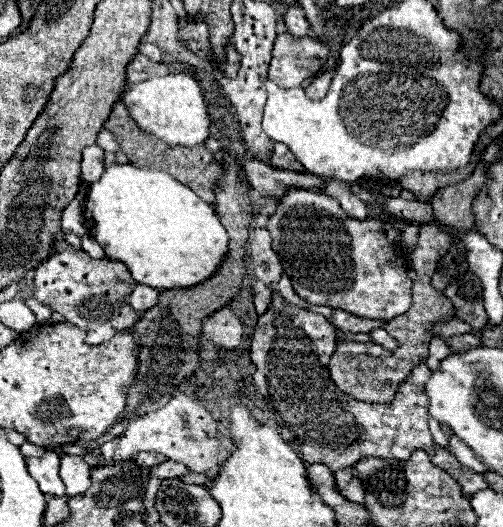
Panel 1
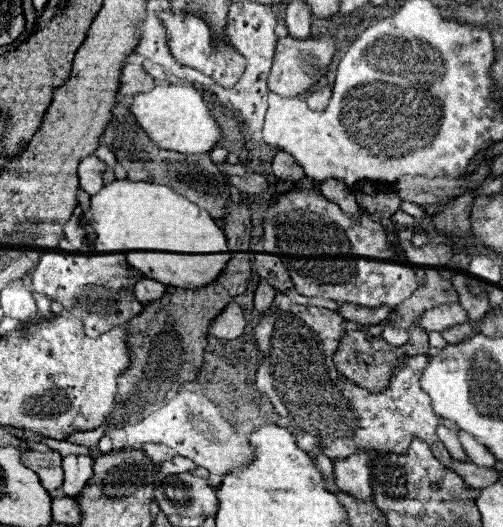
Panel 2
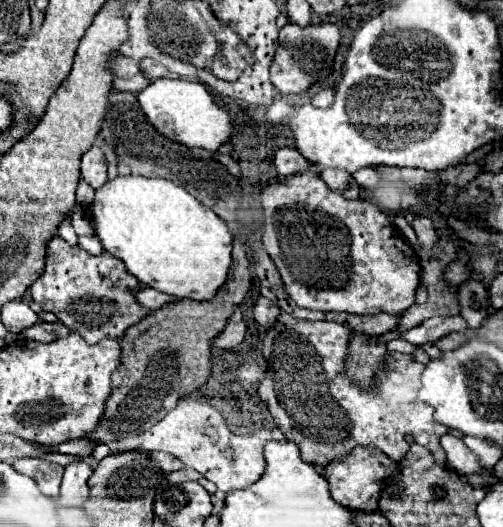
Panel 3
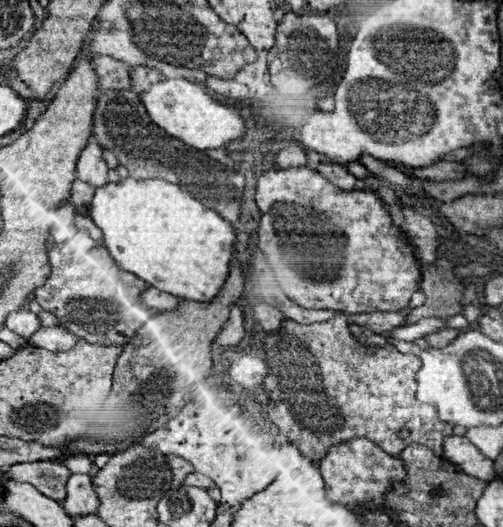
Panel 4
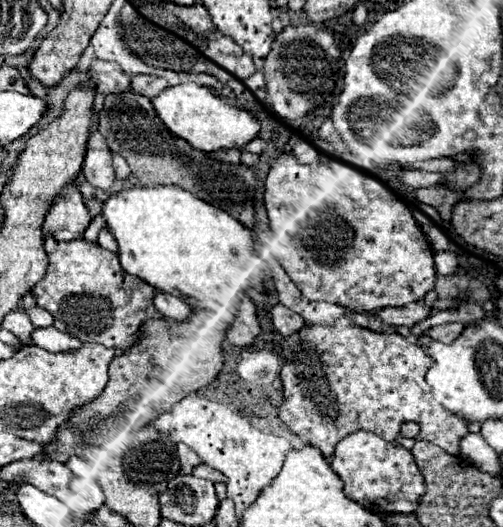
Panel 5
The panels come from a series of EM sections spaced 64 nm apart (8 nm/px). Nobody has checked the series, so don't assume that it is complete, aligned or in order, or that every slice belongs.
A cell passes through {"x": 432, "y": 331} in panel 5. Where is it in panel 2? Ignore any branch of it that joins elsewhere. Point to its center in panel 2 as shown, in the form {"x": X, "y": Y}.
{"x": 454, "y": 336}

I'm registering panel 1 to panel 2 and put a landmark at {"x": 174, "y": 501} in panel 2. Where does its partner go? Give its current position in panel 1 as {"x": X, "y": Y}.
{"x": 173, "y": 508}

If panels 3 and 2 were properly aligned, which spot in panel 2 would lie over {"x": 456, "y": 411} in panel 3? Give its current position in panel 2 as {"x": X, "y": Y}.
{"x": 457, "y": 405}

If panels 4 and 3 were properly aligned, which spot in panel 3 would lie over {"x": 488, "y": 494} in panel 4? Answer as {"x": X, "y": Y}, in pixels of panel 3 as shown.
{"x": 492, "y": 498}

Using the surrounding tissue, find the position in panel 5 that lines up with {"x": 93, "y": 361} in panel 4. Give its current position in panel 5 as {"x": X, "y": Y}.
{"x": 89, "y": 358}

